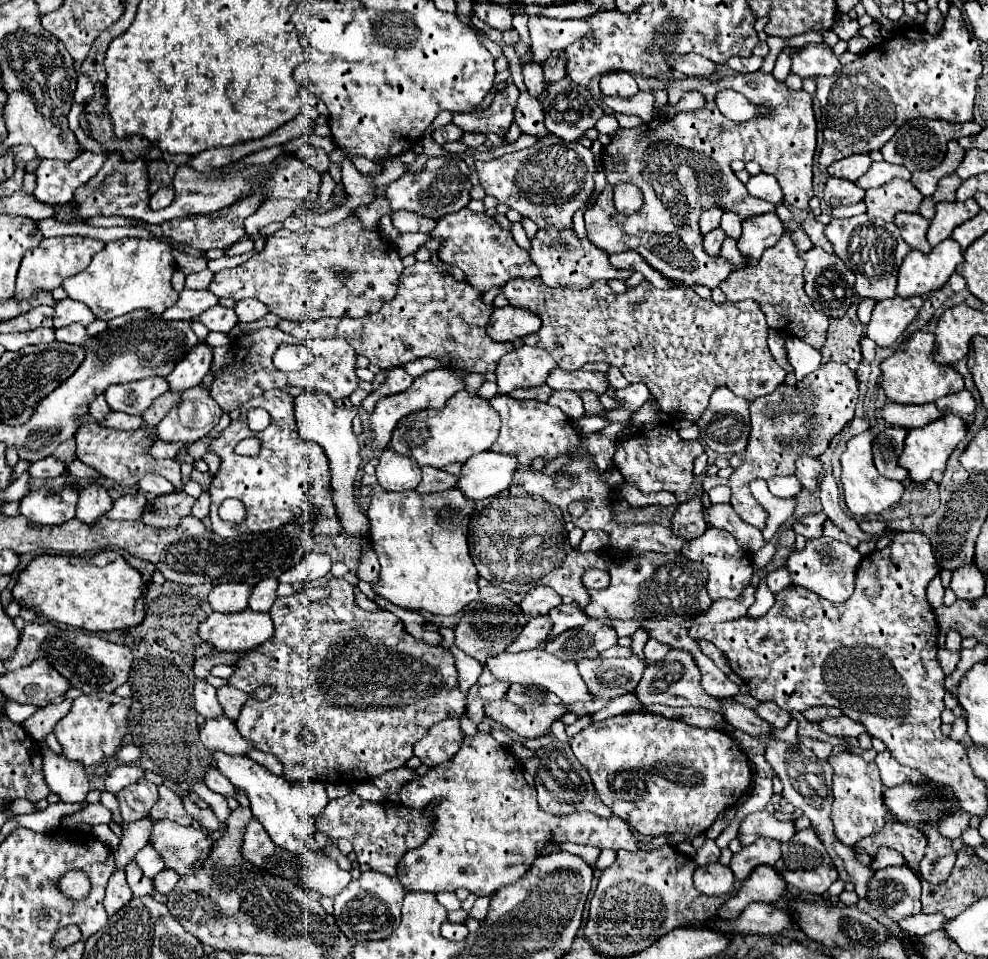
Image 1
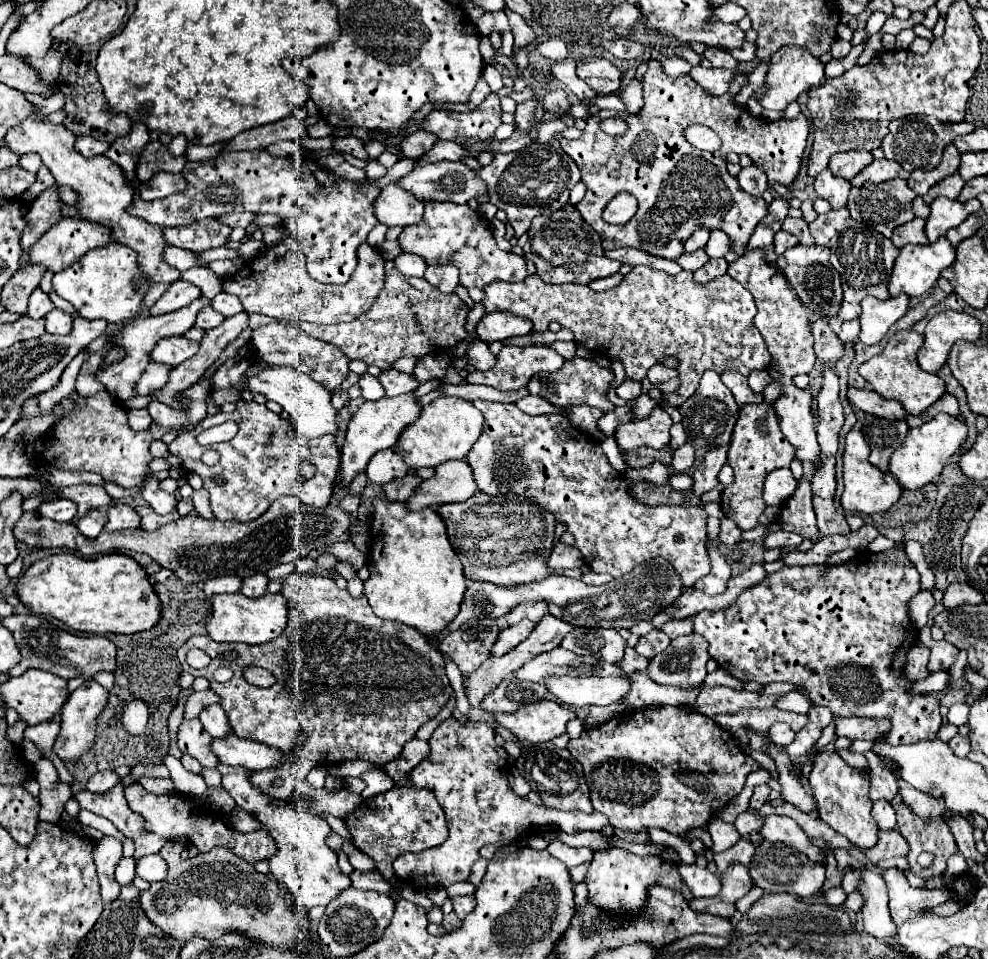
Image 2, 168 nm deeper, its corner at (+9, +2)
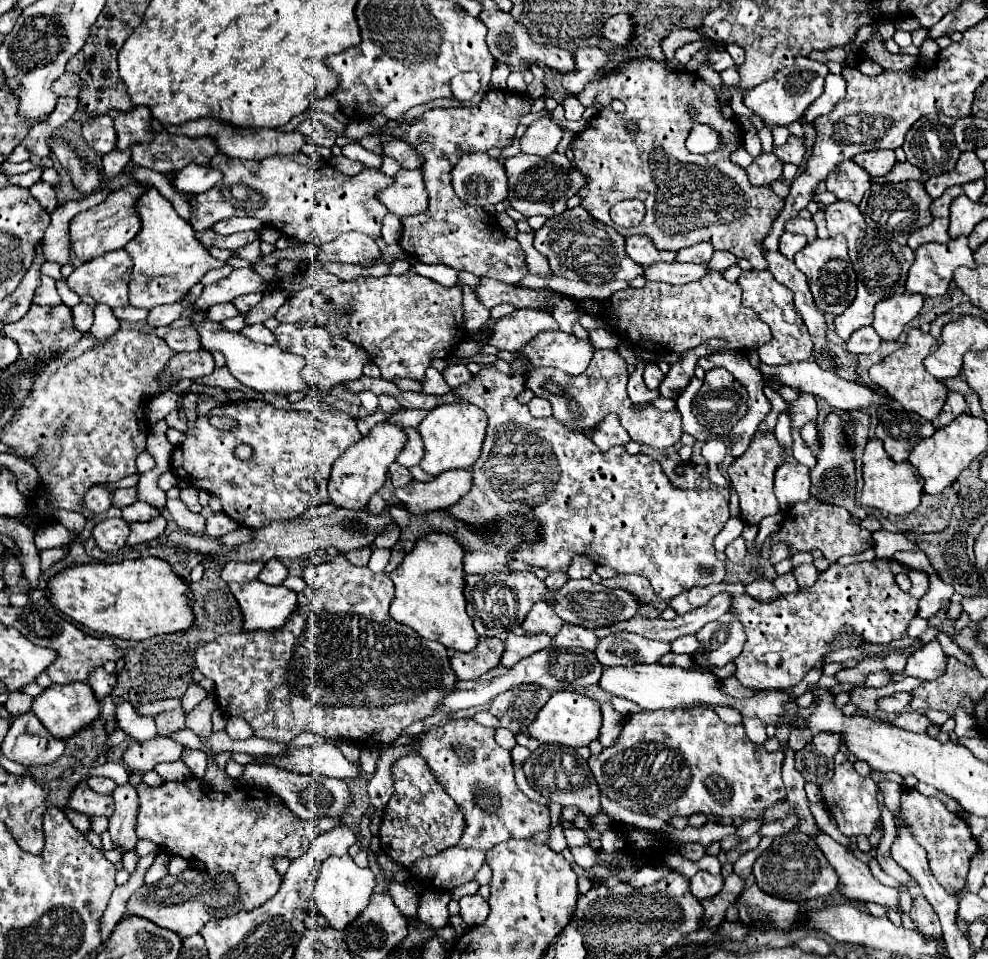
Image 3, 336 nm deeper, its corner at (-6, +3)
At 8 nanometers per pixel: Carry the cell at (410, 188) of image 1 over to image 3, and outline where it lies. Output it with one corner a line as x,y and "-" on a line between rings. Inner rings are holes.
468,153
452,169
456,195
468,205
496,205
508,195
508,179
500,159
488,153

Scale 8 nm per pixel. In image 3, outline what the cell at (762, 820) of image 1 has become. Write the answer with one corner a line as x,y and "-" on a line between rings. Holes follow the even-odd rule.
820,835
820,839
814,839
824,855
828,857
830,865
836,869
840,877
840,891
848,899
856,899
862,903
878,903
882,907
894,909
902,913
900,909
900,891
892,887
884,887
868,869
868,865
860,859
856,859
850,851
846,851
840,843
830,839
830,835

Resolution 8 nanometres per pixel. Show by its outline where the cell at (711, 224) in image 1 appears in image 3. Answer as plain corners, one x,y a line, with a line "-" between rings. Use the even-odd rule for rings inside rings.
698,243
698,245
692,245
692,247
686,247
686,249
680,249
676,253
676,259
678,263
708,263
710,257
712,257
712,247
708,247
708,243

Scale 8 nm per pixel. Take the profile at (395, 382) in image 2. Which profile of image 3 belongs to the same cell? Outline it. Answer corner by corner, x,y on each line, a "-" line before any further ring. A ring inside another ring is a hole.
430,367
426,371
422,387
424,387
424,393
428,393
428,395
444,395
444,393
452,391
452,387
444,381
442,373
438,369
434,369
434,367

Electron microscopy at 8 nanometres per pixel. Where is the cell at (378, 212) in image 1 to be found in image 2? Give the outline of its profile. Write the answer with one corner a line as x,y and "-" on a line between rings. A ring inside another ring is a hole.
133,124
131,136
123,136
123,140
115,140
109,150
105,152
105,156
109,160
113,160
125,180
131,184
131,188
135,190
133,202
127,208
129,214
139,216
151,224
157,226
187,226
195,220
207,218
207,216
221,216
227,212
255,212
255,214
279,214
281,226
285,226
291,236
299,242
301,250
307,256
307,264
311,268
309,276
317,282
323,284
345,284
349,282
355,266
357,266
357,248
361,242
367,240
369,230
377,224
377,216
375,216
375,200
379,196
381,190
373,188
373,186
359,186
357,182
351,180
343,180
343,178
335,178
329,170
321,168
315,160
311,160
309,156
305,158
303,154
293,154
293,156
271,156
267,150
249,150
249,152
223,152
213,160
203,160
203,162
187,162
183,168
183,178
187,180
187,188
179,194
171,194
163,200
153,200
153,202
145,202
139,196
139,180
137,180
137,158
139,152
143,150
143,144
149,140
149,130
143,126
143,136
141,136
141,126
143,124

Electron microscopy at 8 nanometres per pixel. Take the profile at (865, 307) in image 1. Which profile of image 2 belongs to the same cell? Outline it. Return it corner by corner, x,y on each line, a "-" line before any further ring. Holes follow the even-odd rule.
855,318
855,320
847,320
847,322
843,322
841,332
839,332
839,338
847,344
847,342
855,342
857,336
859,336
859,320

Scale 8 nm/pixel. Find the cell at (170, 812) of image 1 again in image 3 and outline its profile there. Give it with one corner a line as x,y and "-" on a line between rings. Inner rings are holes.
190,777
184,781
166,781
158,787
148,787
146,783
140,783
138,787
138,797
140,797
140,813
138,813
138,823
136,823
136,833
140,839
150,839
170,855
180,855
188,861
202,861
206,865
208,875
220,875
228,873
234,877
238,885
238,899
234,905
226,909
208,909
210,917
214,919
224,919
232,917
238,911
252,911
266,903
272,895
276,895
280,887
280,875
272,867
272,859
276,855
284,855
288,859
296,859
308,851
312,839
320,835
320,829
316,821
300,819
288,811
286,803
278,797
272,795
272,791
264,791
260,787
238,787
234,793
222,793
214,791
204,779

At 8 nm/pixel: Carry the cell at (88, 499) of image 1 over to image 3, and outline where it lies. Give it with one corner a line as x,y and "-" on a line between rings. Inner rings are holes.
120,517
100,521
100,523
94,527
94,531
92,531
92,537
94,537
96,545
98,545
104,553
122,549
122,547
126,545
128,535
130,535
130,529
128,529
128,525
126,525

